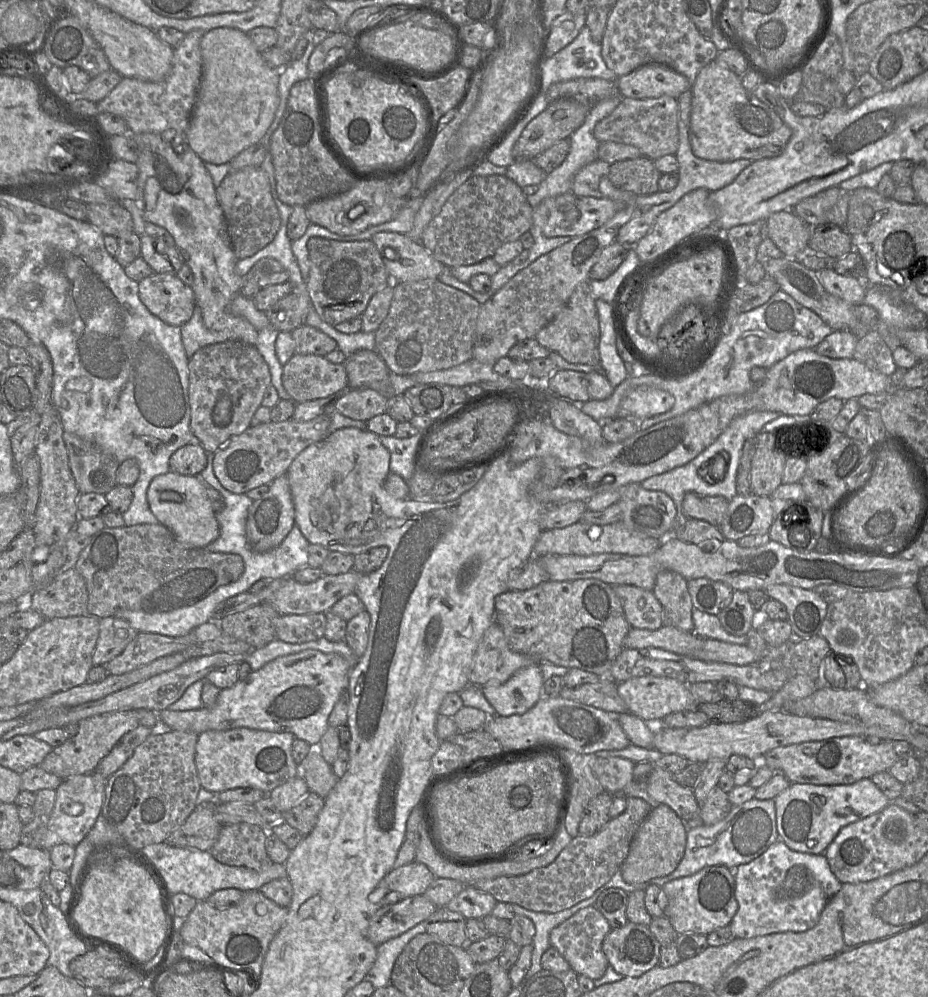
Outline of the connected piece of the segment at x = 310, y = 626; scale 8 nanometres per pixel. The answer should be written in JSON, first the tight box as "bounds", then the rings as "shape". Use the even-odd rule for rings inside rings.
{"bounds":[275,613,326,643],"shape":[[[326,613],[279,615],[275,619],[275,637],[287,643],[303,643],[324,637]]]}

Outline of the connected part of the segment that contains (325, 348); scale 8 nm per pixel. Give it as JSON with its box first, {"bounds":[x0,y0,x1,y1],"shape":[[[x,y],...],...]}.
{"bounds":[291,325,338,356],"shape":[[[303,325],[291,332],[295,354],[326,356],[338,348],[337,342],[322,331]]]}

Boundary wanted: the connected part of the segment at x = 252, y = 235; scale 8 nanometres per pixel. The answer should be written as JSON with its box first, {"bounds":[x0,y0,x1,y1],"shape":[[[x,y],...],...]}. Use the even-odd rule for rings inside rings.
{"bounds":[216,167,280,261],"shape":[[[245,167],[229,173],[216,188],[216,196],[237,261],[255,255],[274,240],[280,228],[280,215],[271,195],[268,176],[261,167]]]}

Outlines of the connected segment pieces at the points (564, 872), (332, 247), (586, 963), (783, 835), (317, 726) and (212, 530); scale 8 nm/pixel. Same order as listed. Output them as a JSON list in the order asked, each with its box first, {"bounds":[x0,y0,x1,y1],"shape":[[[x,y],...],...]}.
[{"bounds":[423,797,652,913],"shape":[[[626,797],[626,809],[622,814],[610,819],[591,837],[580,835],[574,837],[548,866],[534,869],[523,875],[480,880],[473,885],[465,885],[454,879],[435,877],[423,895],[437,908],[442,908],[466,887],[474,887],[491,894],[498,902],[515,903],[531,911],[555,913],[568,909],[591,897],[621,868],[636,831],[651,809],[652,807],[643,799]]]},{"bounds":[306,237,395,326],"shape":[[[313,237],[309,239],[307,248],[310,259],[310,274],[306,282],[308,297],[320,318],[331,326],[361,317],[374,294],[387,285],[395,287],[372,240],[342,242]]]},{"bounds":[549,906,611,980],"shape":[[[588,906],[552,929],[549,940],[551,947],[558,950],[573,971],[578,975],[597,980],[603,976],[609,965],[602,950],[602,943],[611,929],[607,919],[601,913],[594,906]]]},{"bounds":[774,779,891,854],"shape":[[[862,779],[847,785],[790,784],[774,802],[780,840],[794,851],[824,854],[843,827],[882,810],[891,801],[871,779]]]},{"bounds":[158,650,349,746],"shape":[[[304,650],[295,654],[278,657],[261,669],[252,671],[245,679],[238,680],[233,686],[221,689],[212,707],[197,710],[162,710],[158,720],[172,730],[193,732],[196,735],[209,730],[224,731],[234,728],[250,728],[268,732],[292,733],[295,738],[317,746],[329,727],[328,717],[340,696],[348,687],[349,663],[339,654],[323,653],[318,650]]]},{"bounds":[147,471,219,548],"shape":[[[172,471],[158,475],[149,485],[147,500],[160,524],[168,527],[184,547],[205,548],[219,537],[216,513],[199,476],[186,476]]]}]

